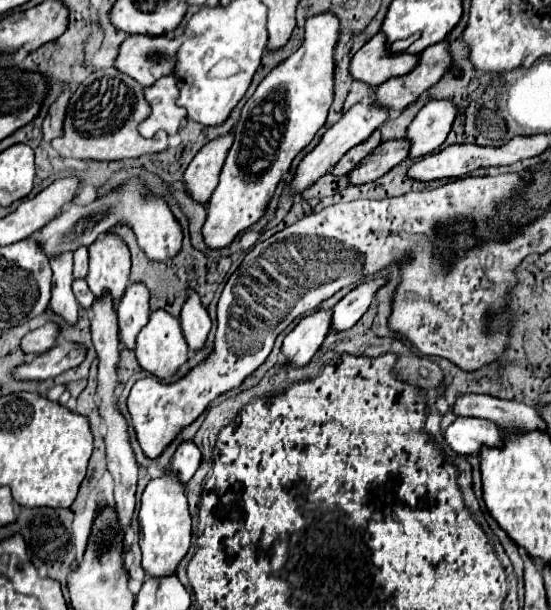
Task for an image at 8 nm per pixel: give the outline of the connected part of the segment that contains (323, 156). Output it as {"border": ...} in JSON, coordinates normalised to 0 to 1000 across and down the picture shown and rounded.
{"border":[[[677,164],[644,170],[612,203],[604,203],[604,207],[583,223],[579,236],[546,262],[546,269],[539,272],[539,282],[535,282],[532,295],[528,295],[528,315],[532,315],[535,321],[546,321],[550,311],[557,311],[561,305],[568,305],[568,302],[572,302],[583,289],[590,289],[593,282],[601,282],[601,275],[615,266],[615,259],[619,259],[633,243],[641,243],[641,239],[662,233],[662,230],[673,223],[673,216],[677,216],[681,210],[688,210],[702,193],[706,193],[706,180],[702,180],[702,177],[691,177],[691,174],[681,174]]]}

